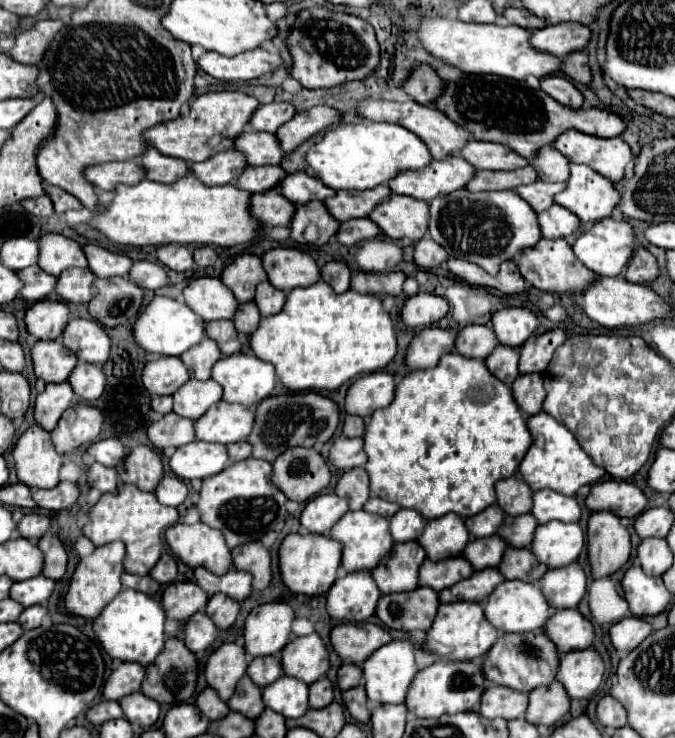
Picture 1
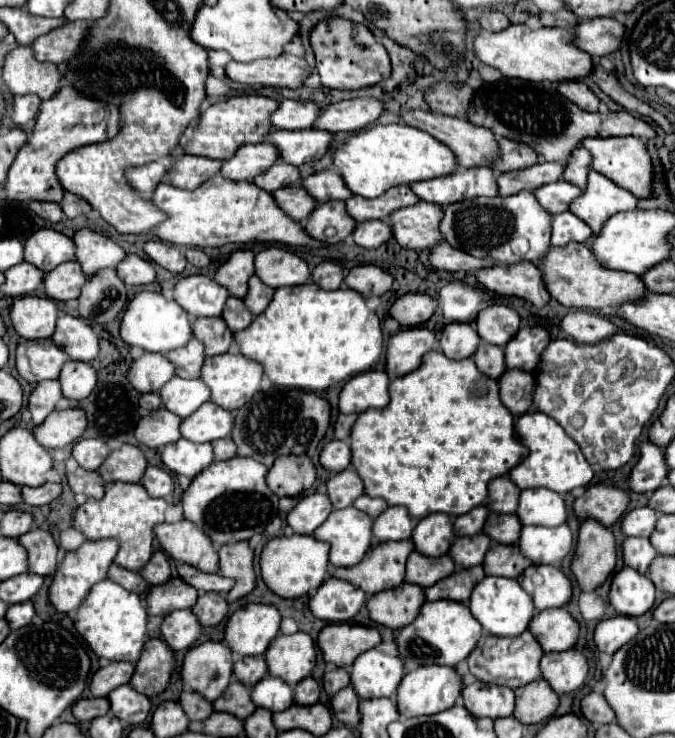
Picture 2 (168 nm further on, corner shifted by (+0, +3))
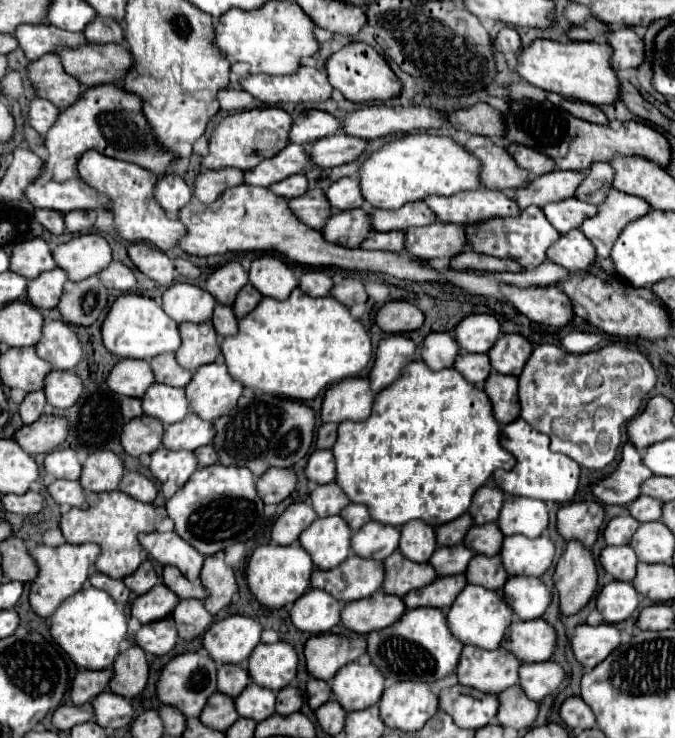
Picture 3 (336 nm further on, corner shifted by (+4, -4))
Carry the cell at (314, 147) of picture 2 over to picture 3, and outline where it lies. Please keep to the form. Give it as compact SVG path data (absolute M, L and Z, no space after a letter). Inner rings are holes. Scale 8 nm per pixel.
M334 134L330 138L320 138L318 142L312 142L306 146L310 162L322 168L352 162L364 152L364 148L366 148L366 140L346 136L346 134Z

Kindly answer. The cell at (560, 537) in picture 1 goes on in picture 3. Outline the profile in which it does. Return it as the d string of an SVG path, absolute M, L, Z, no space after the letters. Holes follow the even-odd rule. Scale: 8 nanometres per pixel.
M518 534L504 538L500 556L510 574L542 576L552 566L554 552L556 548L550 536L538 536L530 540Z

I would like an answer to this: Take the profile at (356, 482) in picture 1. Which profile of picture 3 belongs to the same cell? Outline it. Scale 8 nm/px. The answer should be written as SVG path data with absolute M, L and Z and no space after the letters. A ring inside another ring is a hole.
M336 482L316 486L316 490L310 492L310 500L312 500L312 506L318 516L340 514L342 508L346 508L350 504L350 498L346 498L344 490Z

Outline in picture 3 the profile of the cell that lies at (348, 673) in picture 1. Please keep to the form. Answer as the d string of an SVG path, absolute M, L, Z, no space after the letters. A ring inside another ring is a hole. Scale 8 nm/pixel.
M310 678L308 680L308 686L306 686L306 692L308 692L308 704L312 710L316 710L318 706L326 704L332 696L332 688L328 682L324 680L316 680L316 678Z

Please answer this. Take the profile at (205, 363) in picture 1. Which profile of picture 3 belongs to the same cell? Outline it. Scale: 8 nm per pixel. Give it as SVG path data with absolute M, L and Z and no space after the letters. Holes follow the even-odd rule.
M160 354L150 360L150 366L156 374L156 380L162 384L168 384L168 386L184 388L192 378L190 370L178 366L178 360L174 354Z

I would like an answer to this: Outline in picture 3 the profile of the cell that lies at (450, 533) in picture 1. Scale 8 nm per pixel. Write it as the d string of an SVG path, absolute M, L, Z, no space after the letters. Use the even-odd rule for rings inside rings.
M414 520L402 526L400 552L414 562L428 562L436 550L436 532L430 524Z

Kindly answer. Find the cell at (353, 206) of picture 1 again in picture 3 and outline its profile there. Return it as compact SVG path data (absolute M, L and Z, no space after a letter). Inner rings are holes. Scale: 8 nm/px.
M410 202L398 210L372 208L368 214L370 214L372 228L378 232L406 230L410 226L426 226L436 220L432 210L424 202Z

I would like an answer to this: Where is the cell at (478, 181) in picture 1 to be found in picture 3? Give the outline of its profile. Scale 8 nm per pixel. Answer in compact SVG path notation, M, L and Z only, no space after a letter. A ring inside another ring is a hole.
M554 170L550 174L534 176L528 186L524 188L514 188L512 190L512 200L520 206L544 206L548 202L556 202L562 198L574 196L574 190L582 182L580 172L570 172L570 170Z

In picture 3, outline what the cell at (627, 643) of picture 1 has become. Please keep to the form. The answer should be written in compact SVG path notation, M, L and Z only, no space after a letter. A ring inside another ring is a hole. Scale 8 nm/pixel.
M582 624L576 628L570 642L574 656L586 670L592 670L620 644L620 630L612 624Z

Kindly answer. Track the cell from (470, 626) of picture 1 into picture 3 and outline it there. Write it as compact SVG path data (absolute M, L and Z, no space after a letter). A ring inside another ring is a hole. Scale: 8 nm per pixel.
M438 608L406 610L404 616L394 626L370 632L366 640L372 664L380 668L380 672L386 676L388 682L400 682L400 680L438 682L440 678L454 672L464 648L464 642L460 642L450 632L446 614Z

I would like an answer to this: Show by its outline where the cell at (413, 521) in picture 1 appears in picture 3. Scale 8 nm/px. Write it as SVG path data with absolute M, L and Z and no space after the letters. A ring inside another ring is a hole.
M376 520L368 522L366 526L362 526L362 530L358 530L352 536L354 554L380 562L388 558L394 550L398 550L398 542L400 542L400 530Z

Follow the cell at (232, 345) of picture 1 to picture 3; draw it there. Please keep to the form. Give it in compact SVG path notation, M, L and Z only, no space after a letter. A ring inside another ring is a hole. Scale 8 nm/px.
M184 322L180 324L180 336L182 336L182 346L176 352L176 358L180 366L186 366L190 372L194 372L204 364L214 362L220 356L218 334L212 322L202 322L202 324Z

